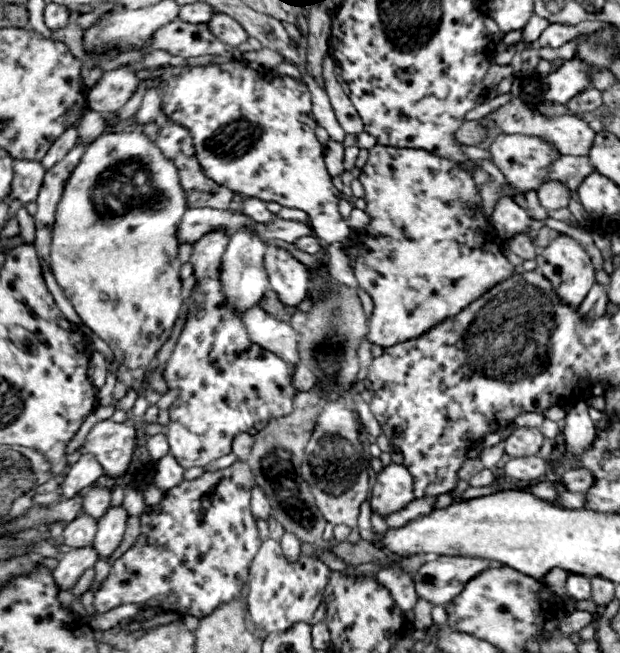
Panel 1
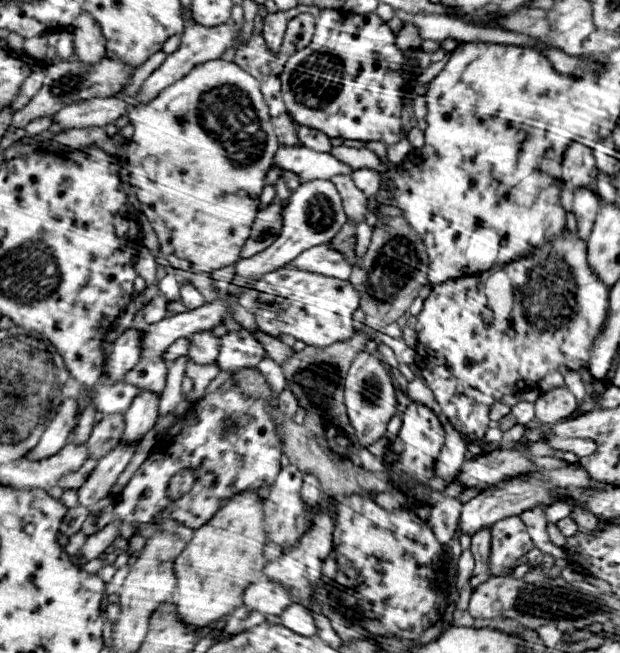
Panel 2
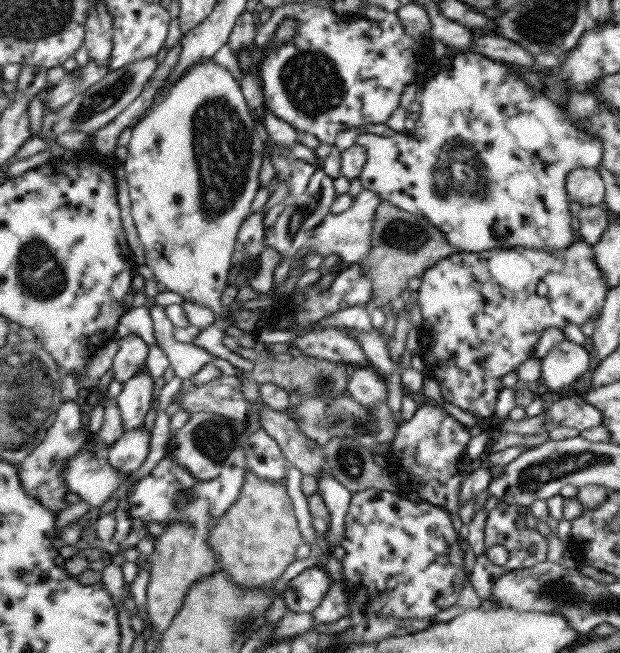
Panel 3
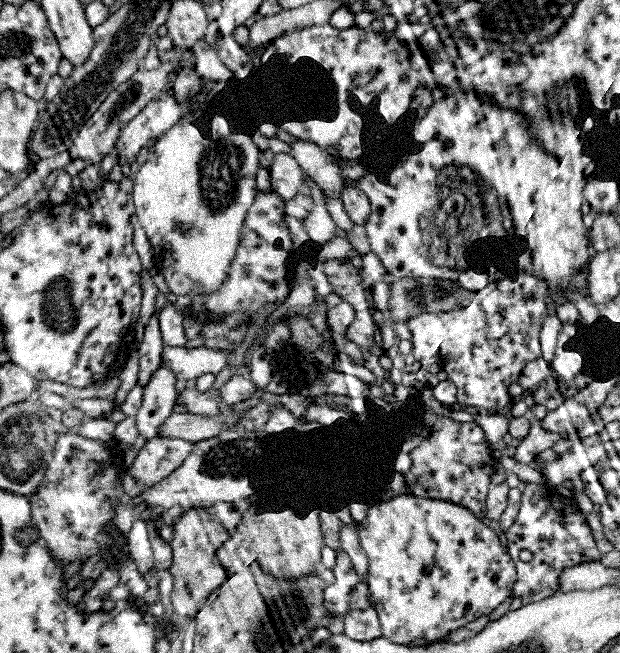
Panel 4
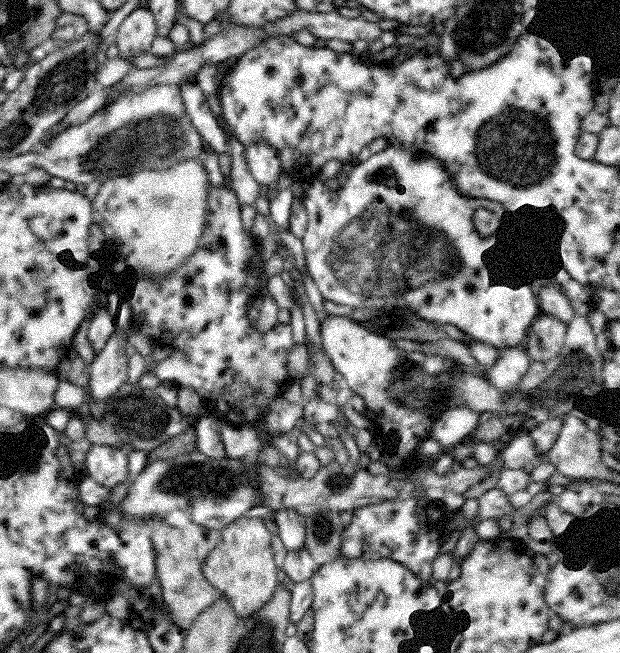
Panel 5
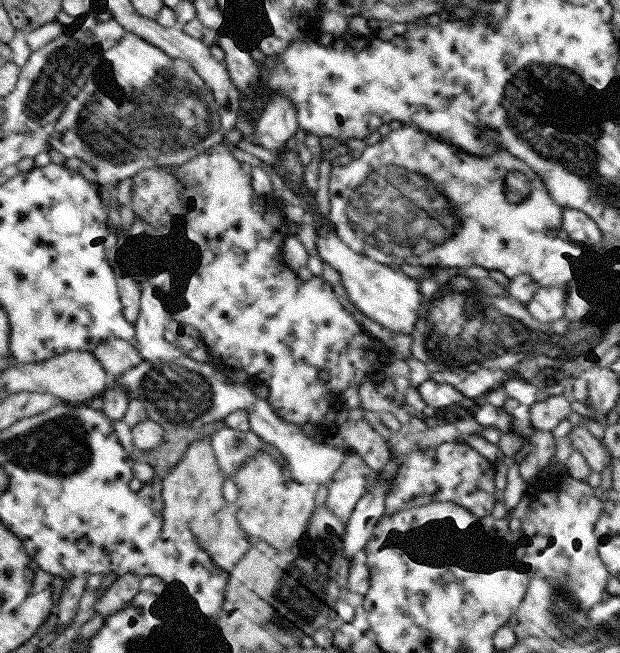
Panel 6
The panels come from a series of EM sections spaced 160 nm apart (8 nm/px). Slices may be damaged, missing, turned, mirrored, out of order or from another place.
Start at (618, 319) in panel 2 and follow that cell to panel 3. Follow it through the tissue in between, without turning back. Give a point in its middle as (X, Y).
(608, 329)

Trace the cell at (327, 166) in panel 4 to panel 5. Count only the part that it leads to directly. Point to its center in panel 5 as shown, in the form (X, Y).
(264, 164)

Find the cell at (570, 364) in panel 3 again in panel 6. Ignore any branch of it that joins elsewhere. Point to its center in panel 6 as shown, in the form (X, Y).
(548, 305)

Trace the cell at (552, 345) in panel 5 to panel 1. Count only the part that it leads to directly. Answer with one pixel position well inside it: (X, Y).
(564, 263)

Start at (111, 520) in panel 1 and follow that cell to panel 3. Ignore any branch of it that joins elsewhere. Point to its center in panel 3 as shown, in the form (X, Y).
(137, 397)

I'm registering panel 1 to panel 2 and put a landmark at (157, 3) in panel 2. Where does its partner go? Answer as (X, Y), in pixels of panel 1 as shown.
(56, 97)

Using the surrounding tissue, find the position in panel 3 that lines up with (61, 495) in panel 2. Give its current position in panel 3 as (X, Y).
(65, 497)

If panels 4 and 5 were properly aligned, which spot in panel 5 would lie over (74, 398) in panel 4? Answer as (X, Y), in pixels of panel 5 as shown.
(26, 400)

